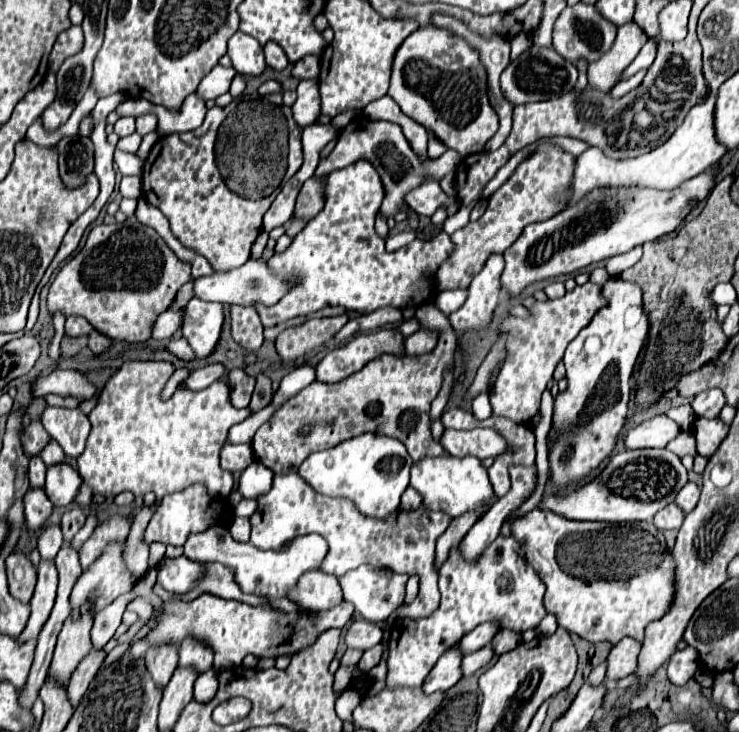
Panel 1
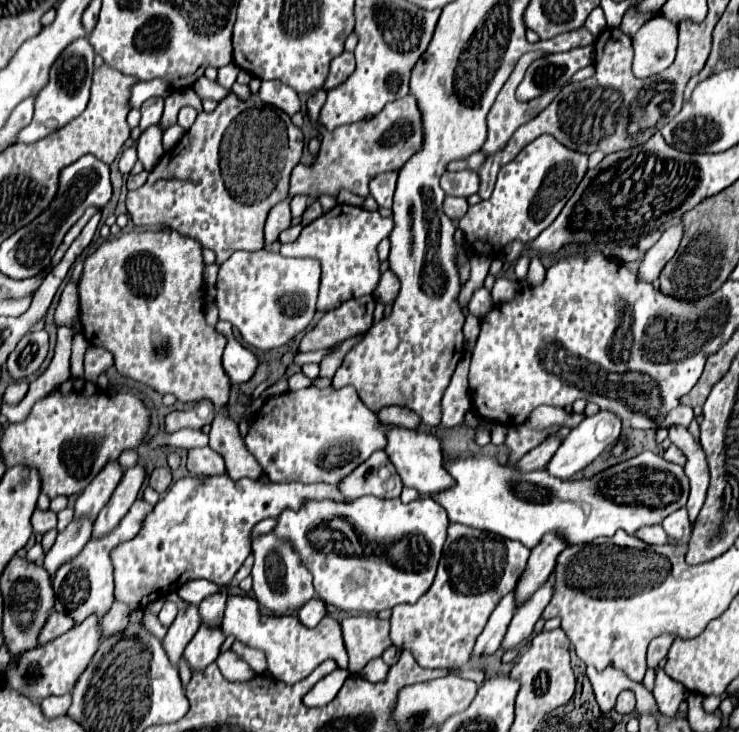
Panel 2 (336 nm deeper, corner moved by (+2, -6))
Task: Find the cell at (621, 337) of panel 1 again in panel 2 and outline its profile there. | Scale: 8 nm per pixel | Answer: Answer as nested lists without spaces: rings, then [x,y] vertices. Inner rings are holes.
[[[676,222],[674,226],[666,228],[666,232],[662,234],[662,238],[646,252],[646,256],[640,262],[640,278],[652,282],[654,278],[658,278],[660,270],[664,268],[664,264],[676,254],[680,240],[682,240],[682,222]]]

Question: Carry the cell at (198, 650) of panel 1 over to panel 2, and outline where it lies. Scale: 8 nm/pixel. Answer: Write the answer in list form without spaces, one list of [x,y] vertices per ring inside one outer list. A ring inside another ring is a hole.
[[[228,590],[216,592],[212,596],[208,596],[206,600],[200,602],[200,616],[202,622],[210,624],[210,626],[220,626],[222,624],[222,616],[224,616],[224,608],[226,608],[226,600],[228,600]]]

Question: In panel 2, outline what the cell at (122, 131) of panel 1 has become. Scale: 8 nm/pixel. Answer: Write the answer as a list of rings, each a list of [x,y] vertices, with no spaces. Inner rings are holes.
[[[132,146],[132,148],[126,148],[126,150],[120,154],[120,164],[118,164],[120,174],[130,174],[134,162],[136,162],[136,148]]]

